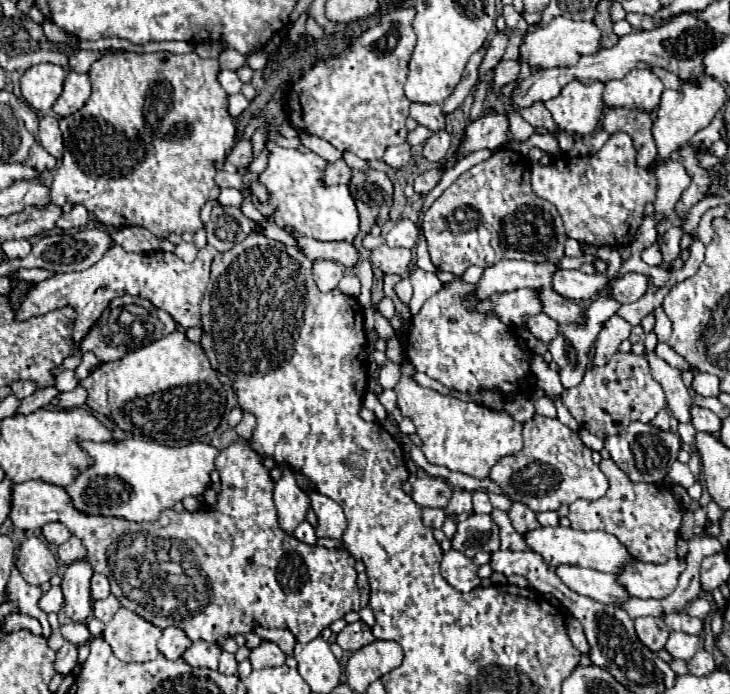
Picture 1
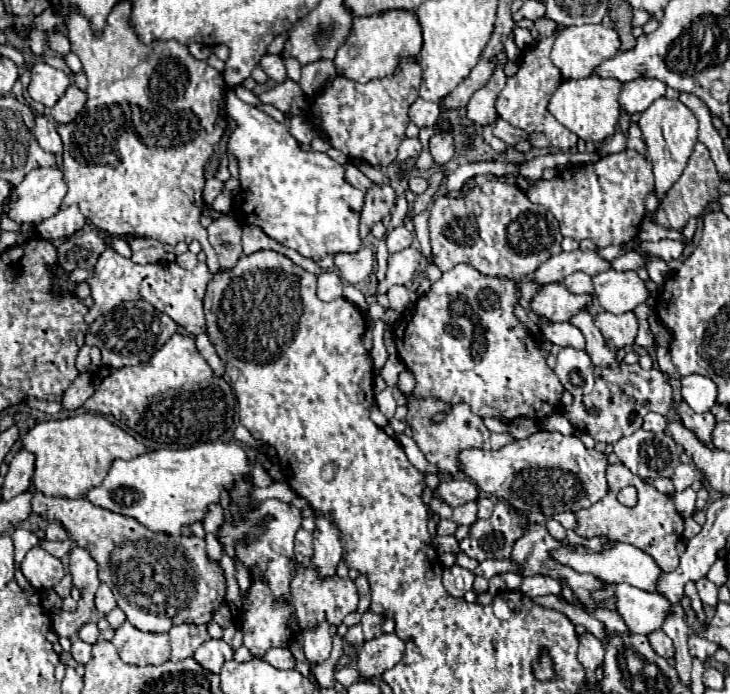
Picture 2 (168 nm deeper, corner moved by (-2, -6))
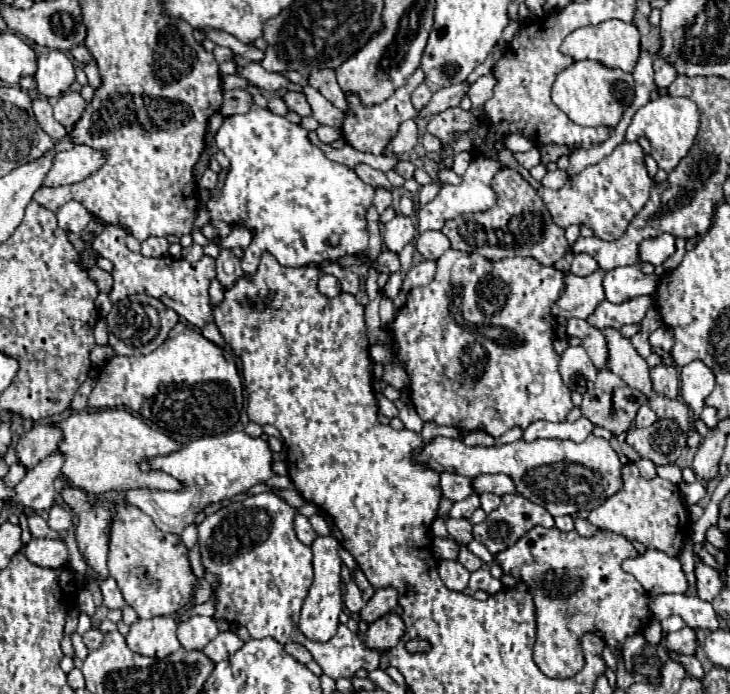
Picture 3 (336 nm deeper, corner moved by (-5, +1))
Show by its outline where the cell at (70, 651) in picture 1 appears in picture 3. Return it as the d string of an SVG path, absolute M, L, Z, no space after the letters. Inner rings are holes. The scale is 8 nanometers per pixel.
M92 627L88 633L84 633L84 643L92 651L102 645L102 639L104 639L104 633L100 629L96 629L96 627Z

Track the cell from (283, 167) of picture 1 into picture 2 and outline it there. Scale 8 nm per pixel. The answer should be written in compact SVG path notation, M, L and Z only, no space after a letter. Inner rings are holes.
M233 88L227 90L227 114L237 122L237 128L229 138L229 152L239 158L239 180L241 180L241 190L245 192L245 200L235 208L239 222L243 224L245 220L247 224L261 226L277 242L313 260L319 260L325 254L359 250L361 248L359 214L363 208L365 192L345 182L343 178L345 168L335 160L331 160L327 154L307 152L307 150L303 152L297 140L289 134L287 124L281 124L271 116L267 116L265 112L257 110L255 106L241 102L235 96Z

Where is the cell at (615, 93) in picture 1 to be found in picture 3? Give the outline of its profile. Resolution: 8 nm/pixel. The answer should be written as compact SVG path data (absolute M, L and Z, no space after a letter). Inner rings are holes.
M654 57L654 79L656 79L658 89L668 87L676 77L678 77L678 73L676 73L672 63L668 63L662 57Z

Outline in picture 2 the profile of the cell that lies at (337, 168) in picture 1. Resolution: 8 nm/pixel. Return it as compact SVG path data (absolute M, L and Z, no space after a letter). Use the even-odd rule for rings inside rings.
M347 164L347 166L345 166L345 180L347 180L351 186L359 188L359 190L367 190L367 188L373 186L373 182L371 182L369 178L365 178L365 174L363 174L355 164Z

